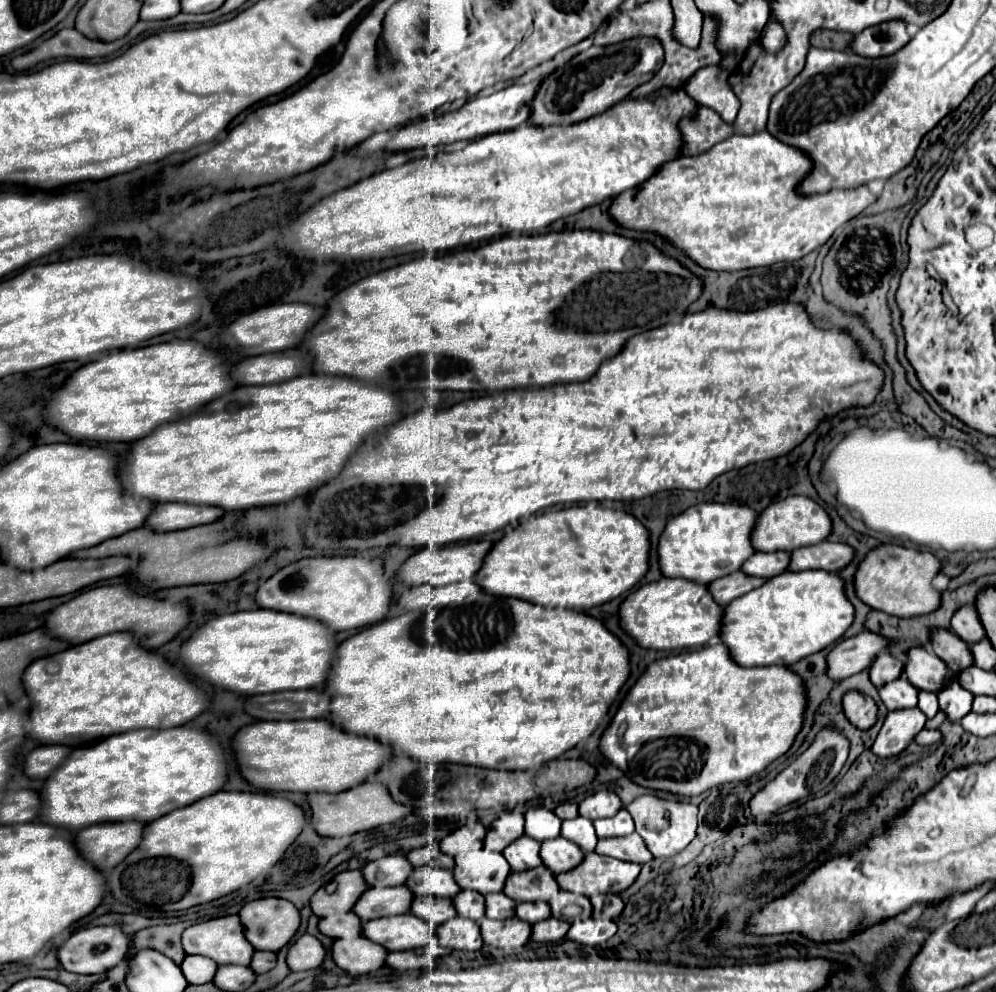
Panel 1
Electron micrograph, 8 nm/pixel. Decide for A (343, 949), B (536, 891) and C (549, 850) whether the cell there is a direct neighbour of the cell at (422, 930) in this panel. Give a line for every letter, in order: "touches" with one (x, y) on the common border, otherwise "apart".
A: touches (374, 942)
B: apart
C: apart

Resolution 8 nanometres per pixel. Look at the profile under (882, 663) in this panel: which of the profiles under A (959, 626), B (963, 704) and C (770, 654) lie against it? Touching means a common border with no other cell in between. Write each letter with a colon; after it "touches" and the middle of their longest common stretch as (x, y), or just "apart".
A: apart
B: apart
C: apart

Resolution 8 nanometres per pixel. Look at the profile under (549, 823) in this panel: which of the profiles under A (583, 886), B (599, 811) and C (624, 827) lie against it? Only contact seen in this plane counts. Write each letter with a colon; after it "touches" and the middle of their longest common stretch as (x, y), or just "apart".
A: apart
B: apart
C: apart

